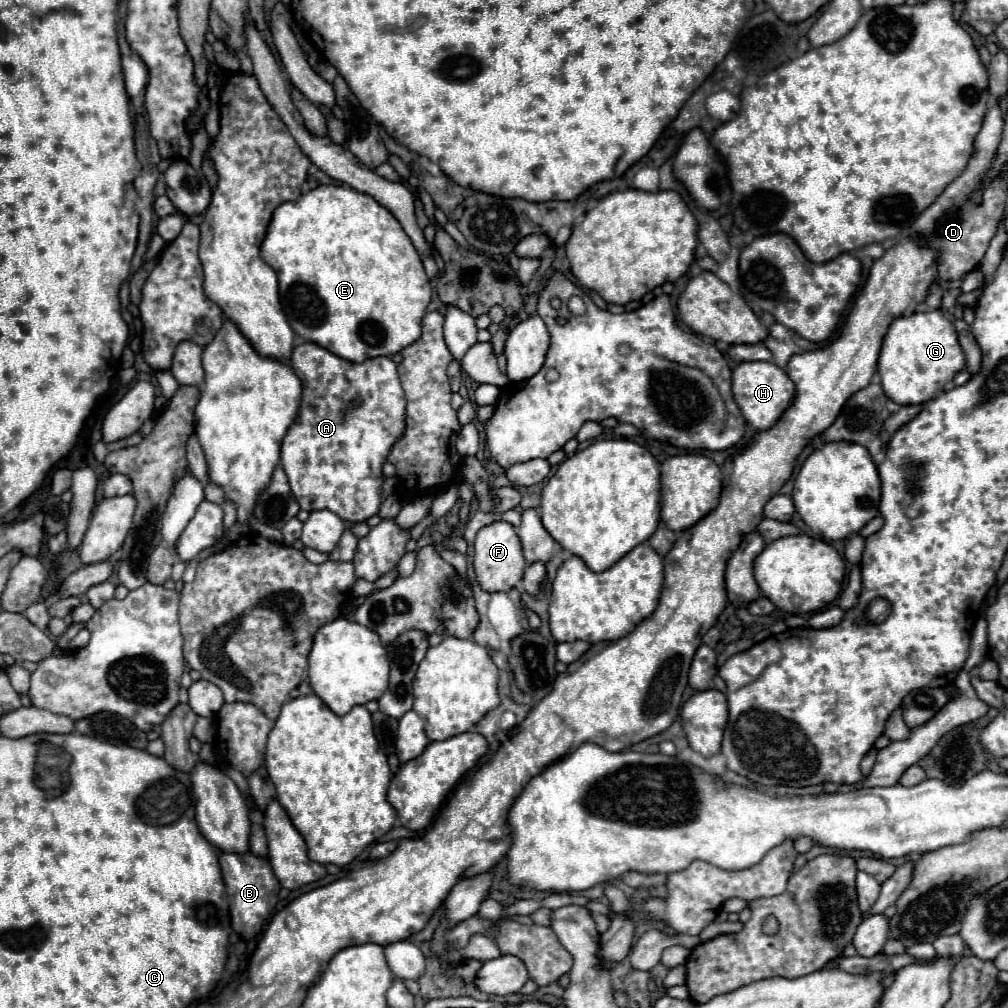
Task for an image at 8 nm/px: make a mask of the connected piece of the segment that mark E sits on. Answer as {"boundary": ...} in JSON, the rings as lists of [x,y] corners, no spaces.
{"boundary":[[[317,186],[295,202],[283,202],[269,222],[261,258],[277,272],[281,304],[291,328],[303,340],[319,344],[339,358],[365,362],[375,356],[393,356],[421,336],[421,318],[431,302],[431,284],[421,256],[397,218],[367,194],[345,186]]]}

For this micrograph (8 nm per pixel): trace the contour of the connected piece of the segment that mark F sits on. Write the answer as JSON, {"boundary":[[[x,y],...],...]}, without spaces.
{"boundary":[[[493,522],[477,532],[473,568],[477,574],[477,582],[485,592],[509,592],[523,578],[525,558],[521,552],[521,542],[509,522]]]}

